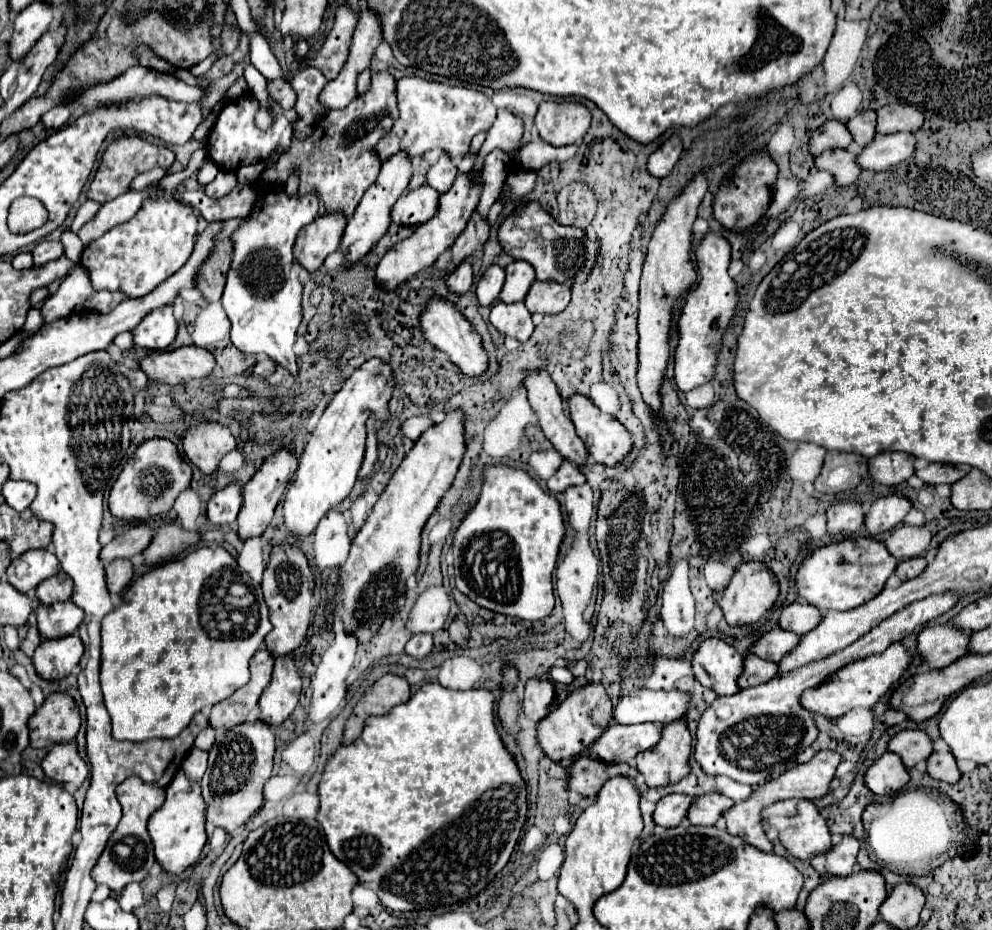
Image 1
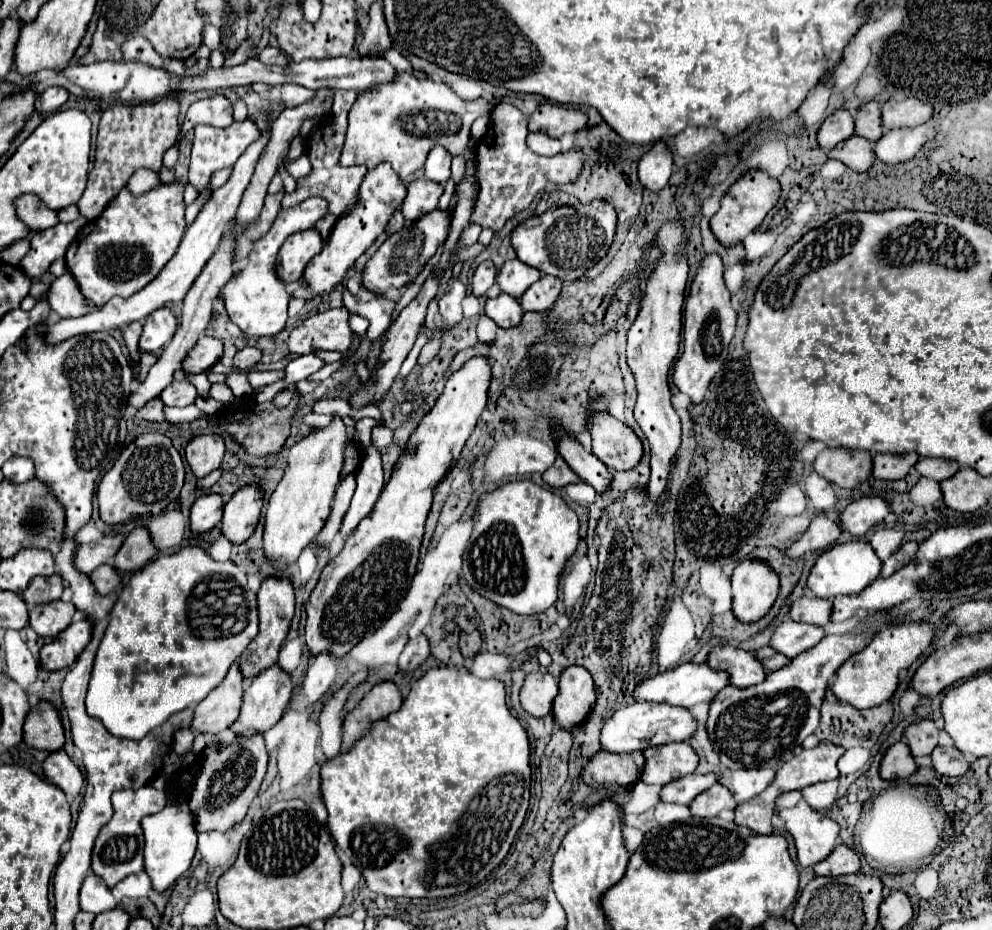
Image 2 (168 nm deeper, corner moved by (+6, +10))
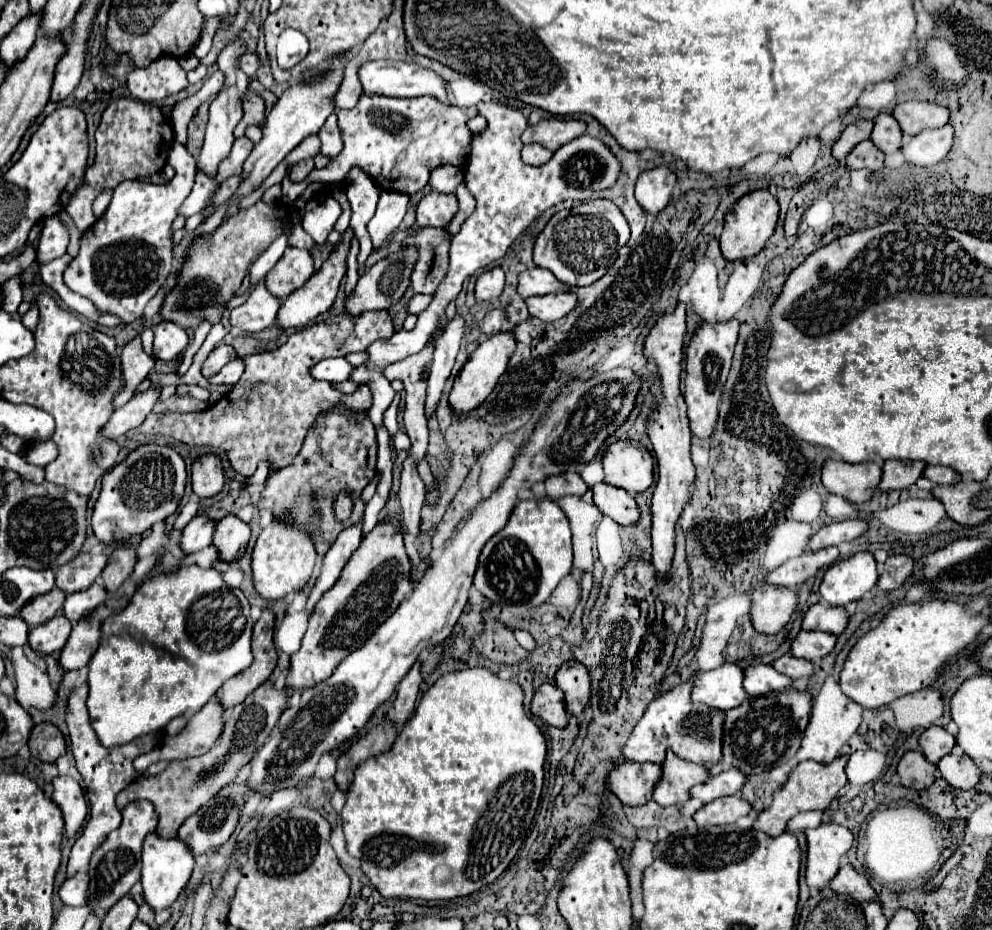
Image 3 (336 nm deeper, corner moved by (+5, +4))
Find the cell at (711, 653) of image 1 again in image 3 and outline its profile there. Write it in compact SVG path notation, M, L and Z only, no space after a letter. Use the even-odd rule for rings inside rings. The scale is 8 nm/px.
M757 664L757 666L747 666L745 668L743 686L745 686L745 690L751 696L765 696L769 692L791 690L793 688L793 680L789 676L779 674L773 666Z

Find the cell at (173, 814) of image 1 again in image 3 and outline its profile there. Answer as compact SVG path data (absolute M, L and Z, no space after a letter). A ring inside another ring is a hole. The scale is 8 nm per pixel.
M155 832L145 838L141 884L143 884L143 898L151 906L153 912L169 908L179 898L179 894L185 888L185 884L189 882L193 866L195 866L195 858L189 856L189 854L191 854L189 848L177 838L163 840Z

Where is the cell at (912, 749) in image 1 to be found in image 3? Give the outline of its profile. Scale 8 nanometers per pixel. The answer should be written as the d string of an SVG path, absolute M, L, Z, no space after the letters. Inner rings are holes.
M931 726L927 728L921 736L919 736L919 746L925 752L927 760L937 764L939 758L943 758L945 754L949 754L955 746L955 736L949 734L945 728L941 726Z

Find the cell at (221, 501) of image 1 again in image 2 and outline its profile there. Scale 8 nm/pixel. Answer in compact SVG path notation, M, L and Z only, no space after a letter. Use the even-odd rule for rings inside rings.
M204 494L198 496L190 510L190 528L192 532L208 532L218 526L224 512L222 494Z

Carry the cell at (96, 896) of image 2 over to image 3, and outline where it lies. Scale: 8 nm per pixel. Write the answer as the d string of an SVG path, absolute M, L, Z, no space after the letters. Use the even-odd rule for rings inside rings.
M77 872L75 876L67 878L61 884L59 898L69 906L85 906L87 904L87 886L89 886L87 872Z

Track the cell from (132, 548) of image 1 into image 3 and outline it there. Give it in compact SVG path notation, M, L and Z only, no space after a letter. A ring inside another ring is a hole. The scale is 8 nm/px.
M81 554L57 570L55 586L63 592L87 590L101 574L105 564L107 564L105 554L95 554L95 556Z

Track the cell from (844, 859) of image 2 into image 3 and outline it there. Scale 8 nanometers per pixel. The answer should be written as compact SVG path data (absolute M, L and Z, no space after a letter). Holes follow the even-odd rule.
M849 864L841 866L841 870L837 872L837 876L831 882L831 890L837 894L847 894L855 898L857 902L877 902L879 900L877 892L871 888L867 878Z

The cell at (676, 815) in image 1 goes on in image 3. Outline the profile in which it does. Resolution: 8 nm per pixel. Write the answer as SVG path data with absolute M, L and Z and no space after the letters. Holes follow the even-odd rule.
M725 770L725 772L719 772L717 776L711 776L709 782L701 784L701 786L695 786L691 796L693 798L699 798L703 804L707 802L713 802L717 798L725 798L725 796L733 796L737 794L747 782L747 776L741 774L741 770Z

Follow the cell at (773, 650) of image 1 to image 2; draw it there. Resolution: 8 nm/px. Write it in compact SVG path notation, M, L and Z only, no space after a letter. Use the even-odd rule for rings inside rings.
M786 618L776 626L770 646L788 658L794 658L796 654L800 654L800 652L812 648L816 642L820 642L822 636L824 636L822 628L810 626L810 624L798 624L798 622Z

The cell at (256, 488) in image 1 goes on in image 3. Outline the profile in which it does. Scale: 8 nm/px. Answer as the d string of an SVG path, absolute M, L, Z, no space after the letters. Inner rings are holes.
M225 516L215 526L213 546L221 562L235 562L245 554L249 542L249 526L237 516Z

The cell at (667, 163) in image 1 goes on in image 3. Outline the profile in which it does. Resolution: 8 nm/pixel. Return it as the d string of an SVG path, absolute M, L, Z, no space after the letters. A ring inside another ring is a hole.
M659 166L639 176L635 186L635 198L647 214L659 214L669 204L673 188L675 188L673 170L669 166Z

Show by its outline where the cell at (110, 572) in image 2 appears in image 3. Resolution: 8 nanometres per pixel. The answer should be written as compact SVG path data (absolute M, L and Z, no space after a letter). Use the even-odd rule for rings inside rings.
M93 584L89 586L89 590L85 592L75 592L75 594L67 594L67 600L63 604L63 614L71 620L77 622L85 616L89 616L99 604L103 604L107 600L107 590L103 590L101 584Z

